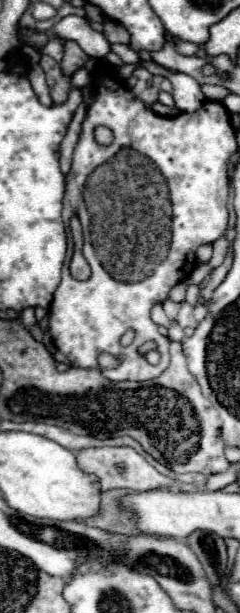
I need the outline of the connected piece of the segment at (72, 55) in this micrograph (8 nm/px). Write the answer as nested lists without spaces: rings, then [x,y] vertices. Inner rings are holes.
[[[74,41],[64,43],[64,59],[60,61],[60,69],[64,75],[70,77],[74,71],[84,67],[86,61],[88,61],[88,55],[80,49],[78,43],[74,43]]]

